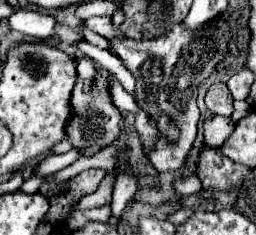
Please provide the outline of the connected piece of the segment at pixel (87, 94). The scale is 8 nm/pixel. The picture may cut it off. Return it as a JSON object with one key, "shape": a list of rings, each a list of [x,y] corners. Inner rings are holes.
{"shape":[[[100,77],[96,81],[96,85],[92,89],[84,87],[82,81],[76,83],[76,89],[72,91],[72,119],[66,127],[66,133],[68,133],[68,139],[72,141],[72,145],[76,149],[82,151],[82,155],[94,155],[96,151],[100,151],[102,147],[110,145],[118,131],[120,131],[120,111],[112,105],[110,101],[110,93],[108,93],[108,79],[106,77]]]}

